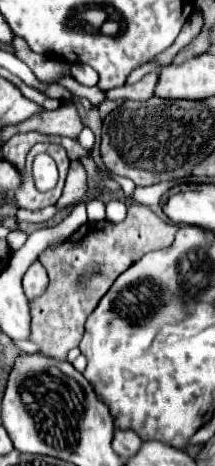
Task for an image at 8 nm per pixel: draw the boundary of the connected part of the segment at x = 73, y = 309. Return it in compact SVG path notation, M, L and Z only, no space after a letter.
M131 204L123 222L87 222L61 246L47 250L39 260L47 268L49 286L47 292L31 304L31 342L39 344L45 356L67 360L67 352L79 346L83 338L87 316L95 310L117 276L147 252L169 246L177 230L177 224L161 220L147 206Z

